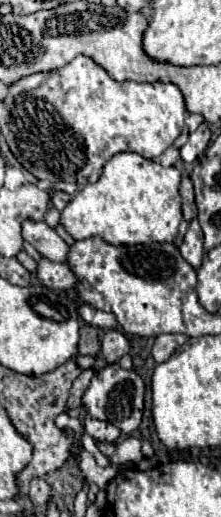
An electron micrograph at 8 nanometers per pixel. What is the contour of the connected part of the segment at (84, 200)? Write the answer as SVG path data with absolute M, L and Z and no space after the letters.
M132 151L116 153L104 165L102 177L78 191L66 205L60 223L74 239L98 235L112 245L172 243L178 237L178 223L182 219L178 187L180 171L176 167L162 167Z

